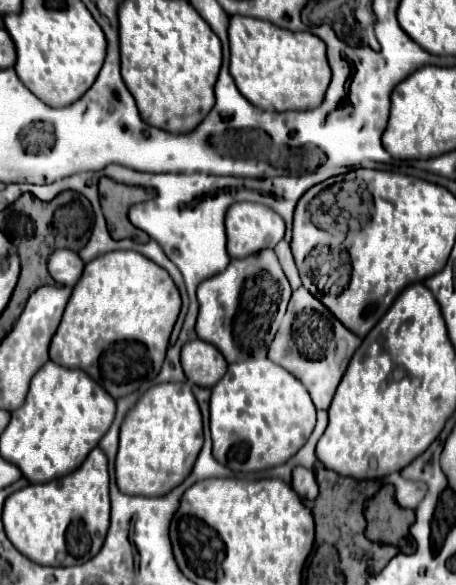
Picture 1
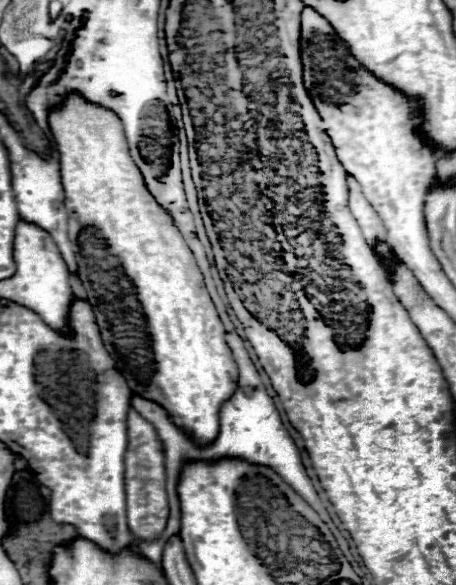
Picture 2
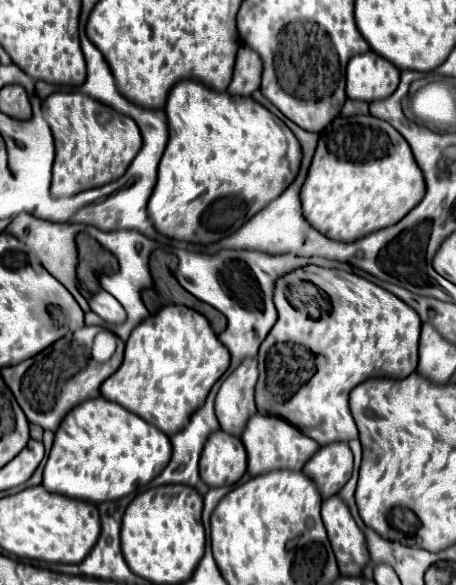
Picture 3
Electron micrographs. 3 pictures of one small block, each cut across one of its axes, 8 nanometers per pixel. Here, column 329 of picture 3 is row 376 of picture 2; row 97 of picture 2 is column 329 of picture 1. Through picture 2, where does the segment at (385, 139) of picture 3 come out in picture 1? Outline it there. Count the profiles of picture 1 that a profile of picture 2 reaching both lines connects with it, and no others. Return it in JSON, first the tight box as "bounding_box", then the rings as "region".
{"bounding_box":[230,16,330,110],"region":[[[232,16],[230,38],[230,74],[244,98],[262,110],[310,110],[316,108],[330,82],[330,66],[324,42],[310,32],[290,32],[266,20]]]}

